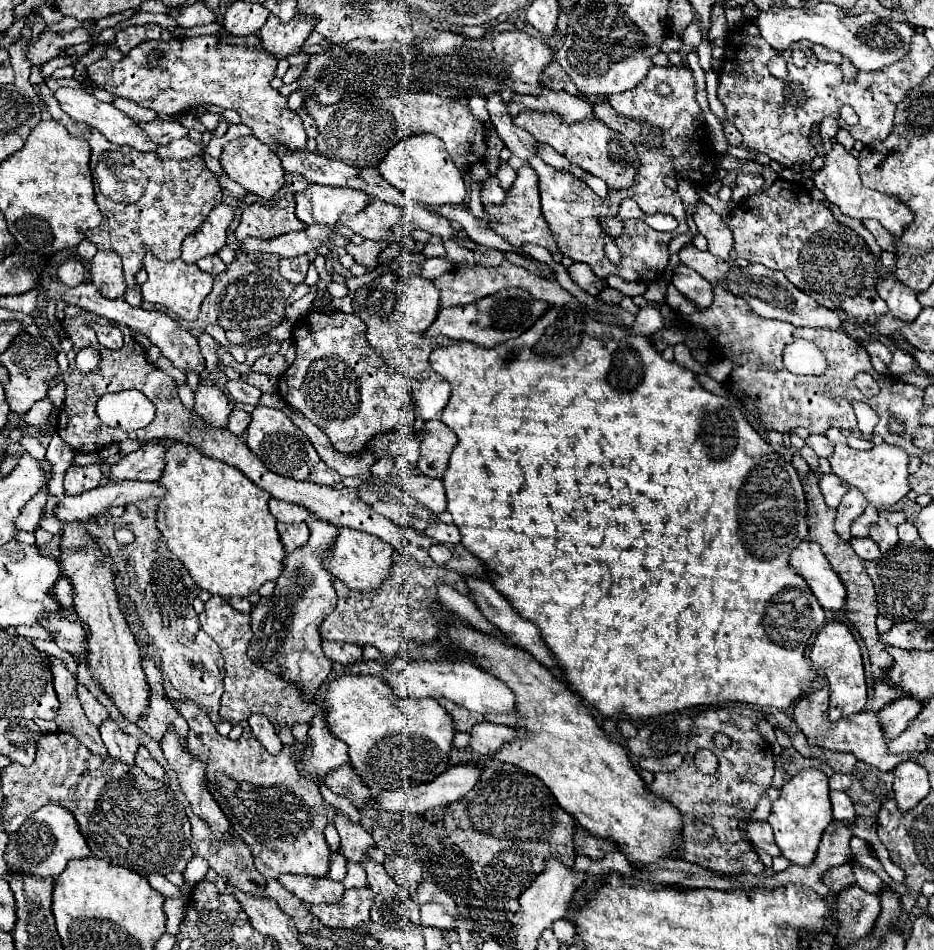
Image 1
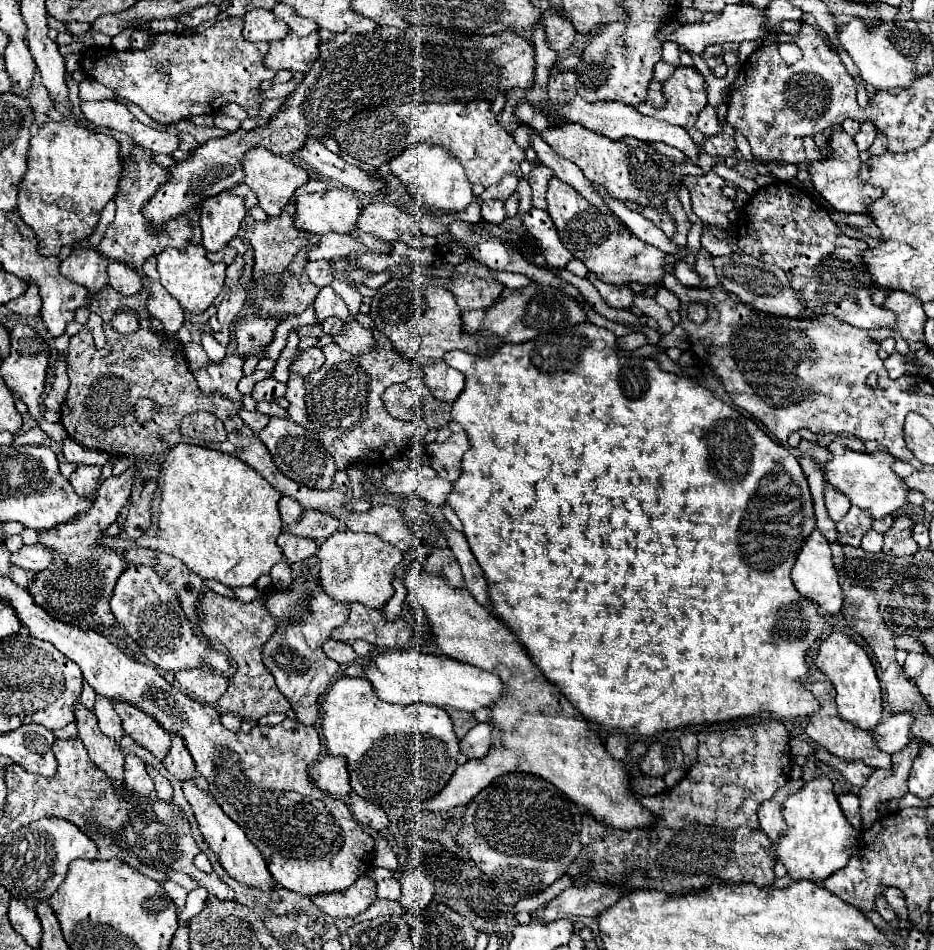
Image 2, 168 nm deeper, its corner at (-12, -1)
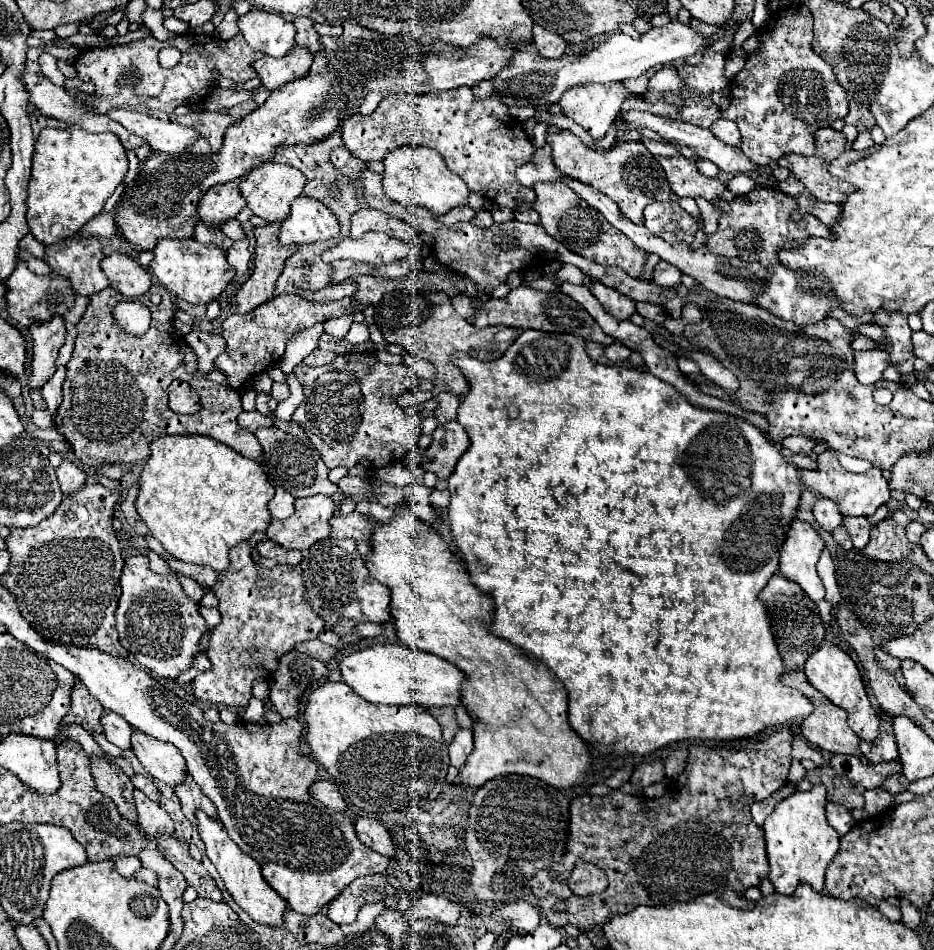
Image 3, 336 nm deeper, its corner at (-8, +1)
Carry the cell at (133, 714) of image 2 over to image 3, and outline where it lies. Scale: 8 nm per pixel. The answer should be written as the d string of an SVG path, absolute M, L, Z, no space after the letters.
M133 730L131 740L133 740L133 752L143 764L143 768L149 772L149 776L165 782L171 788L177 788L179 784L185 782L187 764L181 752L173 748L173 744L153 740L137 730Z

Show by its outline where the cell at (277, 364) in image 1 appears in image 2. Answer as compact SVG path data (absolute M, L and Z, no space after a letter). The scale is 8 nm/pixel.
M307 348L307 350L303 350L303 352L297 356L297 360L291 364L289 372L299 374L299 376L305 378L305 376L311 374L313 370L319 370L323 362L325 362L325 358L323 358L321 348Z

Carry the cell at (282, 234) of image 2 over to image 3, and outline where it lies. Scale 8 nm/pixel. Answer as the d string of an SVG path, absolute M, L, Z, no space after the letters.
M271 222L271 224L263 226L263 228L255 228L255 230L253 230L255 240L257 240L257 246L255 246L255 270L253 270L253 274L247 278L247 282L235 292L235 306L237 306L237 314L241 314L241 316L249 314L249 312L255 310L257 306L261 306L263 302L267 302L267 300L273 298L275 280L277 280L279 274L283 272L285 260L297 252L297 246L281 246L281 244L279 244L279 240L277 240L279 226L281 226L281 222Z

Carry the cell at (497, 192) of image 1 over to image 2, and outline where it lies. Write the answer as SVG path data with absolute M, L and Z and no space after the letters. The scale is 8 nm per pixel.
M497 198L485 200L485 202L481 204L481 216L483 216L483 220L489 222L489 224L499 224L499 222L503 222L503 220L507 218L503 200L497 200Z

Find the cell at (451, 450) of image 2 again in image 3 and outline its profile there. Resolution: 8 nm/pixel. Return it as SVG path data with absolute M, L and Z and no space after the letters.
M459 422L439 424L433 432L433 442L427 448L422 467L427 472L433 472L439 480L449 478L455 470L457 460L469 448L469 444L469 436Z

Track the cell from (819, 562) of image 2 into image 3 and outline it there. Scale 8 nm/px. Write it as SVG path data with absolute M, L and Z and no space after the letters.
M795 518L789 524L785 542L779 552L779 572L785 578L801 584L801 588L813 602L821 602L825 598L825 588L817 574L821 552L823 540L813 530L813 526Z

